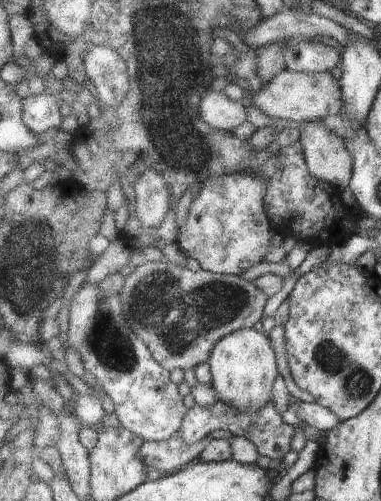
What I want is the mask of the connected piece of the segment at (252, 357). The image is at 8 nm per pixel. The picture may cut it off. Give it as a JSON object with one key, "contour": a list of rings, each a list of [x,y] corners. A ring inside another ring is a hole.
{"contour":[[[252,327],[239,329],[219,339],[208,359],[212,385],[215,387],[218,400],[225,401],[231,407],[245,413],[259,413],[272,401],[273,385],[279,375],[279,365],[269,336]]]}

